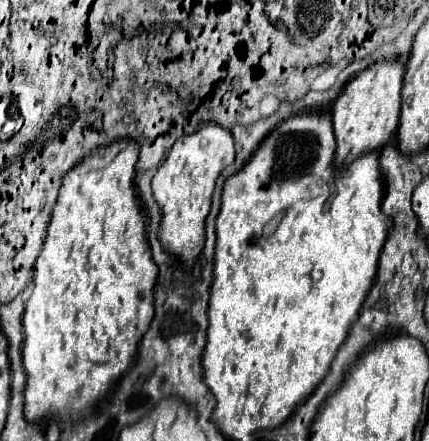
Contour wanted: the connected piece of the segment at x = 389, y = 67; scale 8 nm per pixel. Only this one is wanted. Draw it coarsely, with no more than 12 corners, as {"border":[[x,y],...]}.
{"border":[[380,61],[332,105],[346,169],[380,151],[400,117],[404,65]]}

